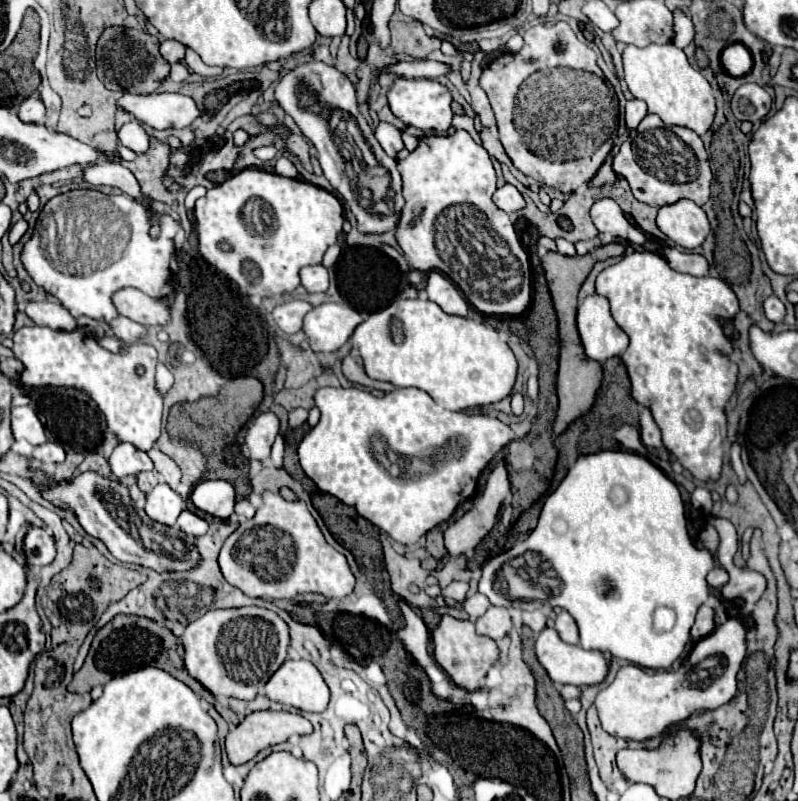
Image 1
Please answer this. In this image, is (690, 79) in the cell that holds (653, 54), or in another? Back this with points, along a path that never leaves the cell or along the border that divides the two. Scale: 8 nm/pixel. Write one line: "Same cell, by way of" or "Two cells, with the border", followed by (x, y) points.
Same cell, by way of (668, 75)

